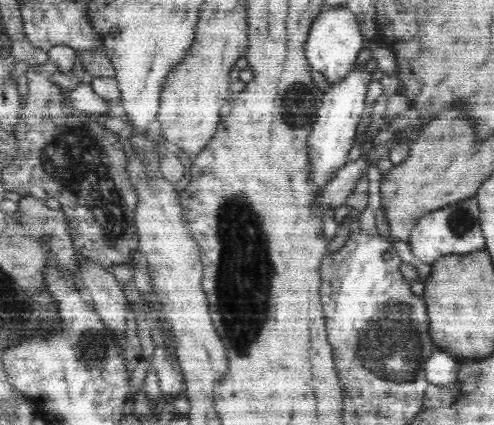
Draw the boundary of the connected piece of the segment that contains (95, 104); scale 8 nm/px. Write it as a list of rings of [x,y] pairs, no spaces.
[[[81,81],[75,89],[64,90],[64,99],[67,118],[73,118],[75,113],[87,113],[87,116],[97,117],[103,121],[106,113],[113,111],[111,105],[95,93],[92,83]]]

